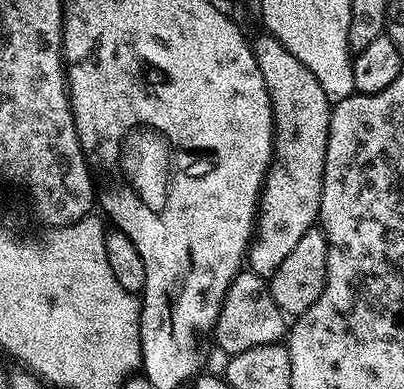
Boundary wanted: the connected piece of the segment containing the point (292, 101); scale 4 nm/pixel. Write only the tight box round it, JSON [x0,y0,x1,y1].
[245,34,333,279]

